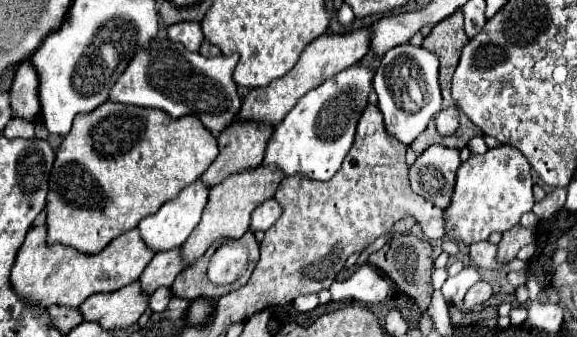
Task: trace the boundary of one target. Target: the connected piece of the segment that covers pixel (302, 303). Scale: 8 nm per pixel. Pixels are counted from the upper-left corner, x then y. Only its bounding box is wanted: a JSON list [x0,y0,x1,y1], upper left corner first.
[295,294,319,312]

